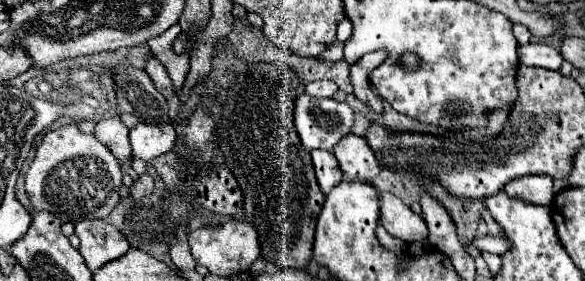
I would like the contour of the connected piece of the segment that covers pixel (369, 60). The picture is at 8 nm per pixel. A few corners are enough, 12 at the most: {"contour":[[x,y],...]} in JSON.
{"contour":[[370,52],[350,66],[354,94],[376,112],[382,102],[370,88],[370,74],[384,52]]}

